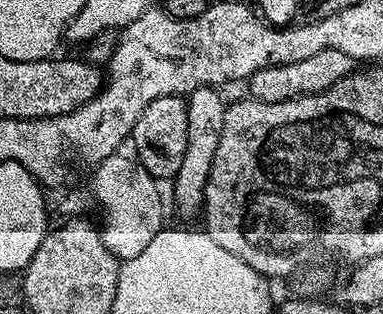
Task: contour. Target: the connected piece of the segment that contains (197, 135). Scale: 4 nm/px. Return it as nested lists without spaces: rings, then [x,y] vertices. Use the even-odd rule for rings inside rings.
[[[215,86],[200,87],[187,96],[186,109],[186,157],[182,157],[182,169],[178,169],[171,184],[172,195],[176,198],[176,207],[184,215],[201,214],[204,205],[204,190],[210,173],[210,165],[214,161],[214,153],[218,149],[218,137],[222,137],[222,121],[226,99],[219,95]]]

